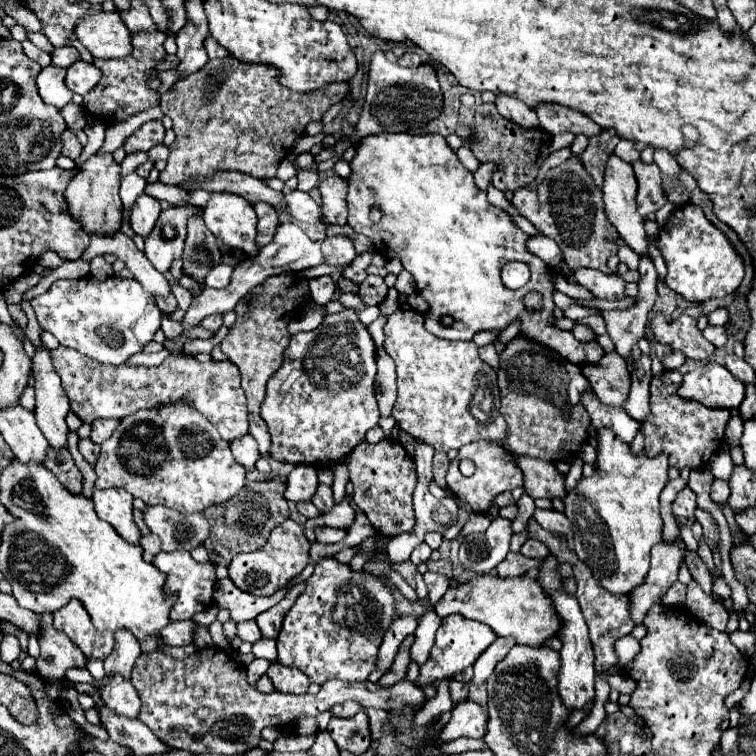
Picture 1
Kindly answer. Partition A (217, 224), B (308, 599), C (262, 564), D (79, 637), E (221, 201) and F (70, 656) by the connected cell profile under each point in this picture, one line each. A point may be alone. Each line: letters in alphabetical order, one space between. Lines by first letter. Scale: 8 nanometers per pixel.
A E
B
C
D
F

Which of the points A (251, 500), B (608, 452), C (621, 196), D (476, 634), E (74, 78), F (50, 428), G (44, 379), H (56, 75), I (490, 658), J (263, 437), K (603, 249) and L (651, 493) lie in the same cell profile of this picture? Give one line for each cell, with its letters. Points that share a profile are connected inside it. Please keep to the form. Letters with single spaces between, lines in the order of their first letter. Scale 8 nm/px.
A
B L
C
D
E
F G
H
I
J
K

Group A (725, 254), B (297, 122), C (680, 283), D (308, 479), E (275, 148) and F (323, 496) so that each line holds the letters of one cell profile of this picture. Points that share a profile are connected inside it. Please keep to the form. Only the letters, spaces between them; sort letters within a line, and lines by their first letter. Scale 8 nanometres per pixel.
A C
B E
D
F

